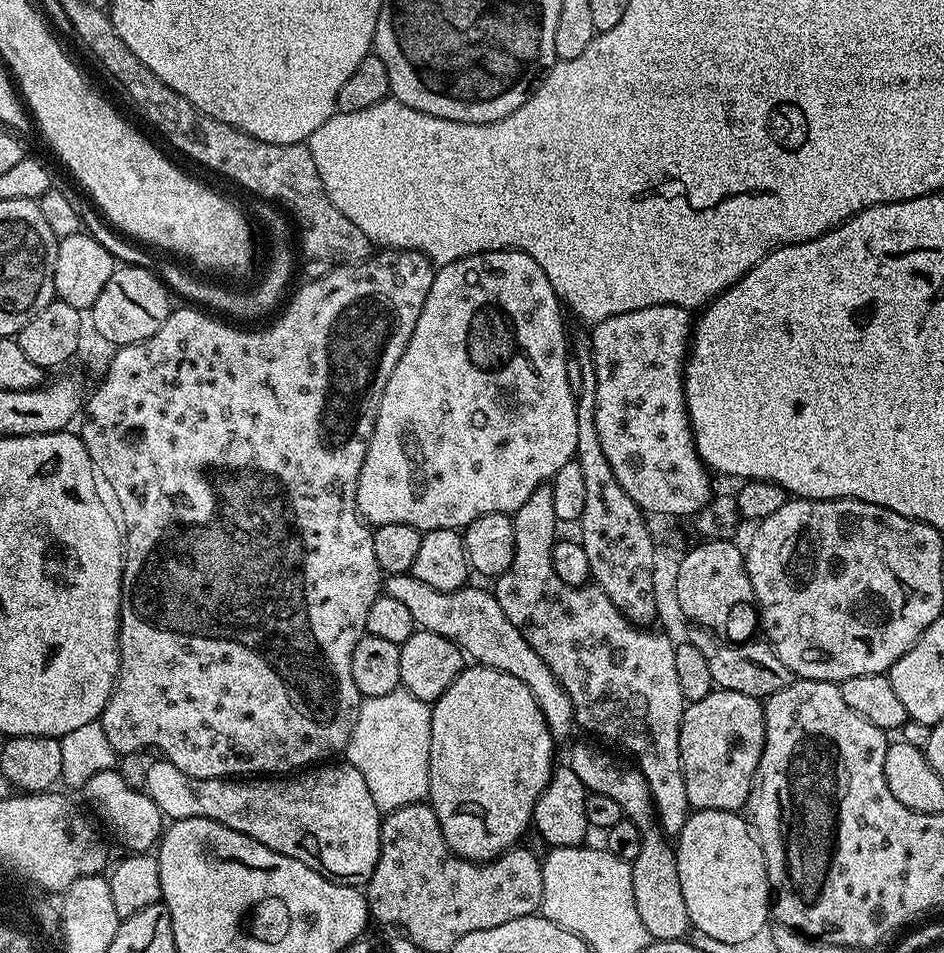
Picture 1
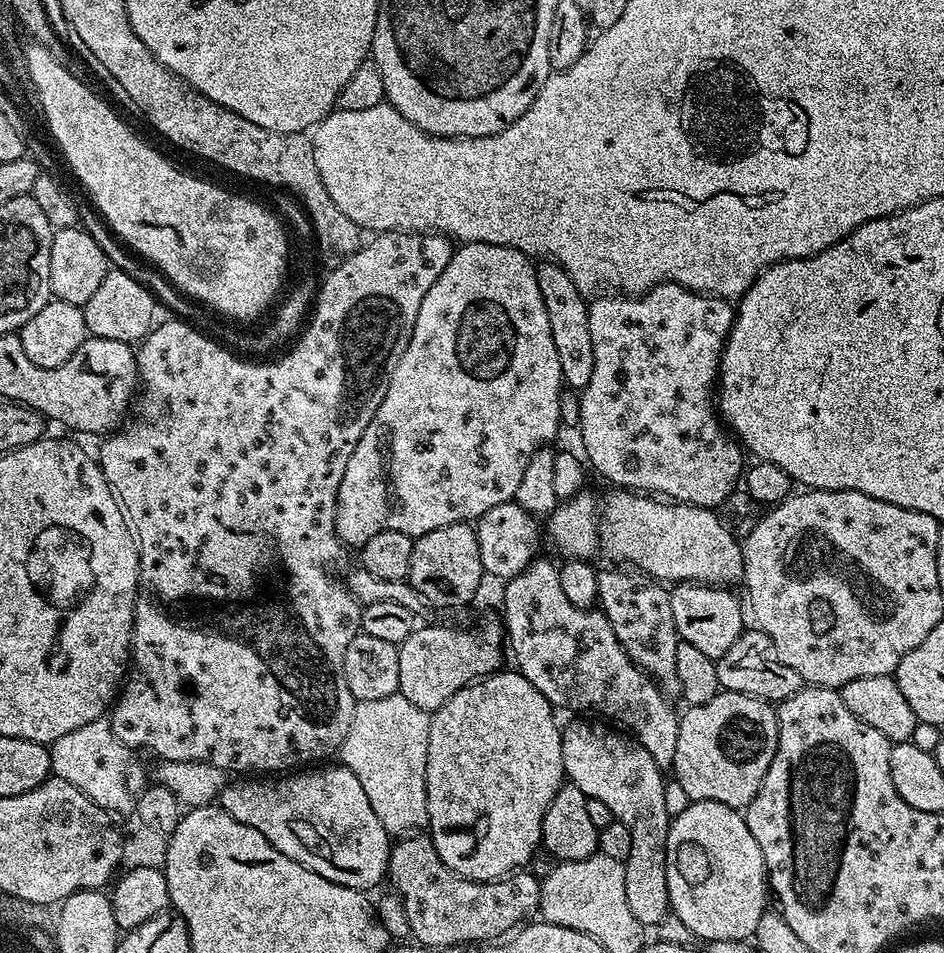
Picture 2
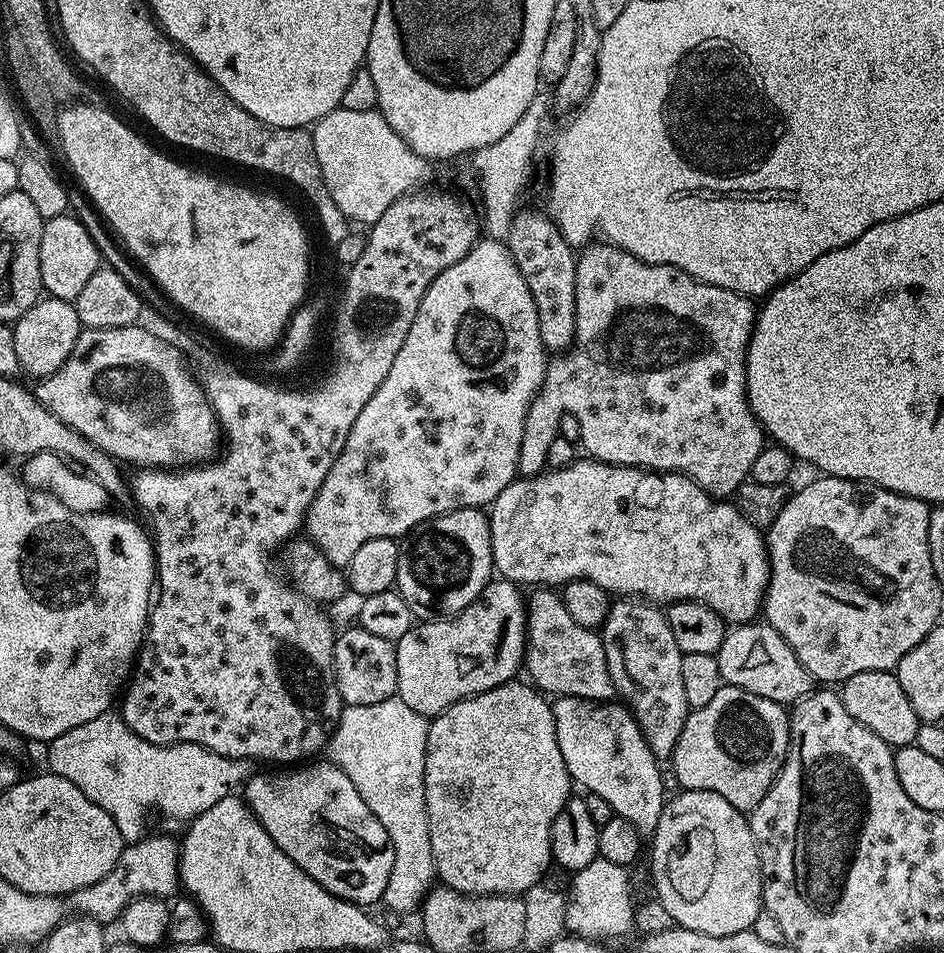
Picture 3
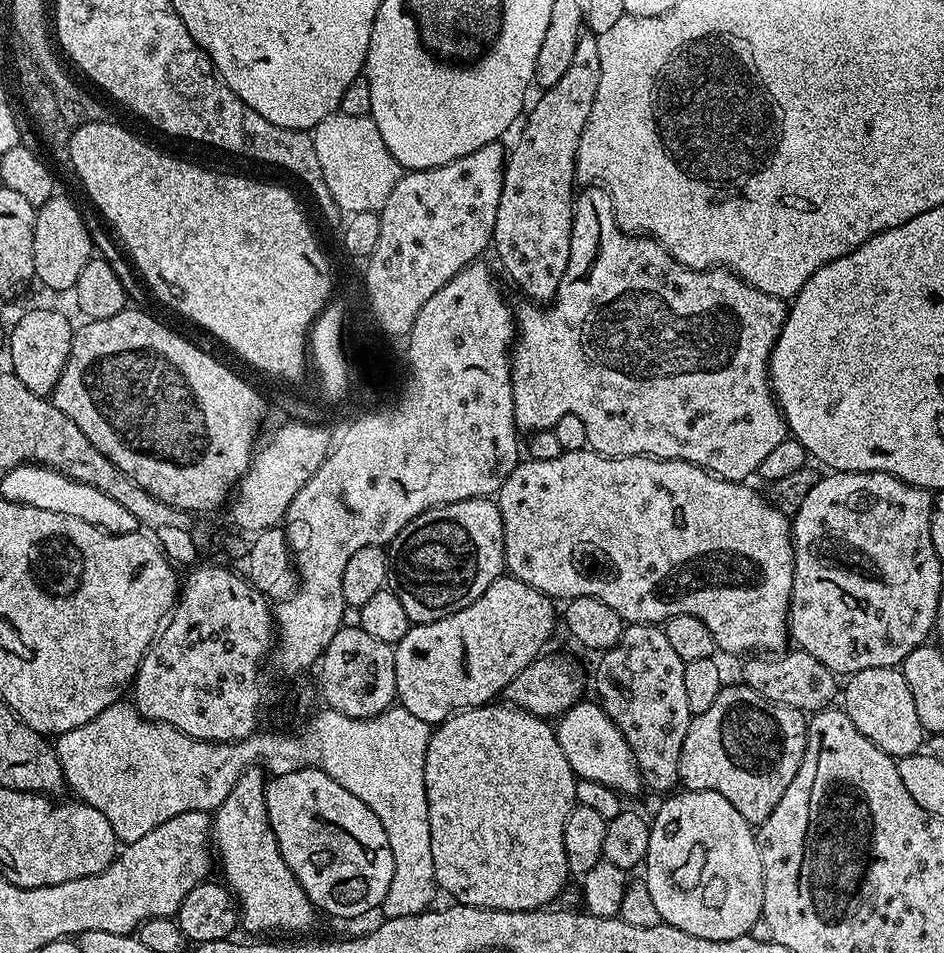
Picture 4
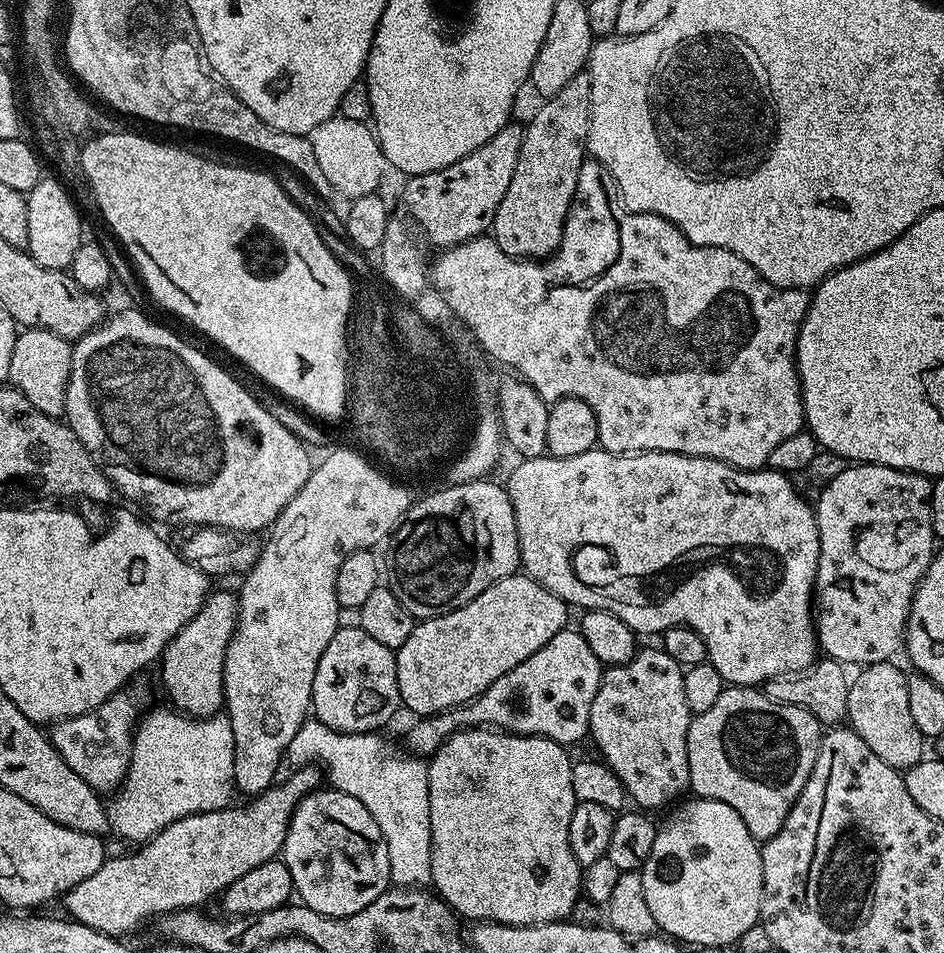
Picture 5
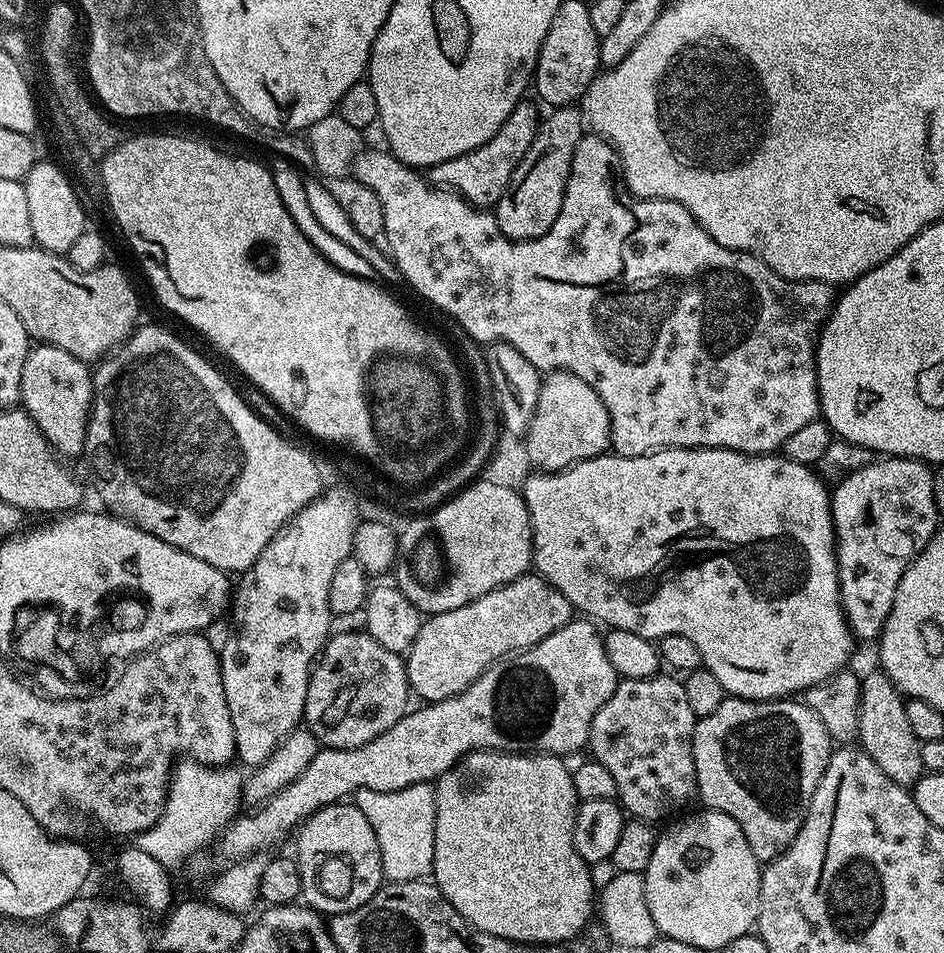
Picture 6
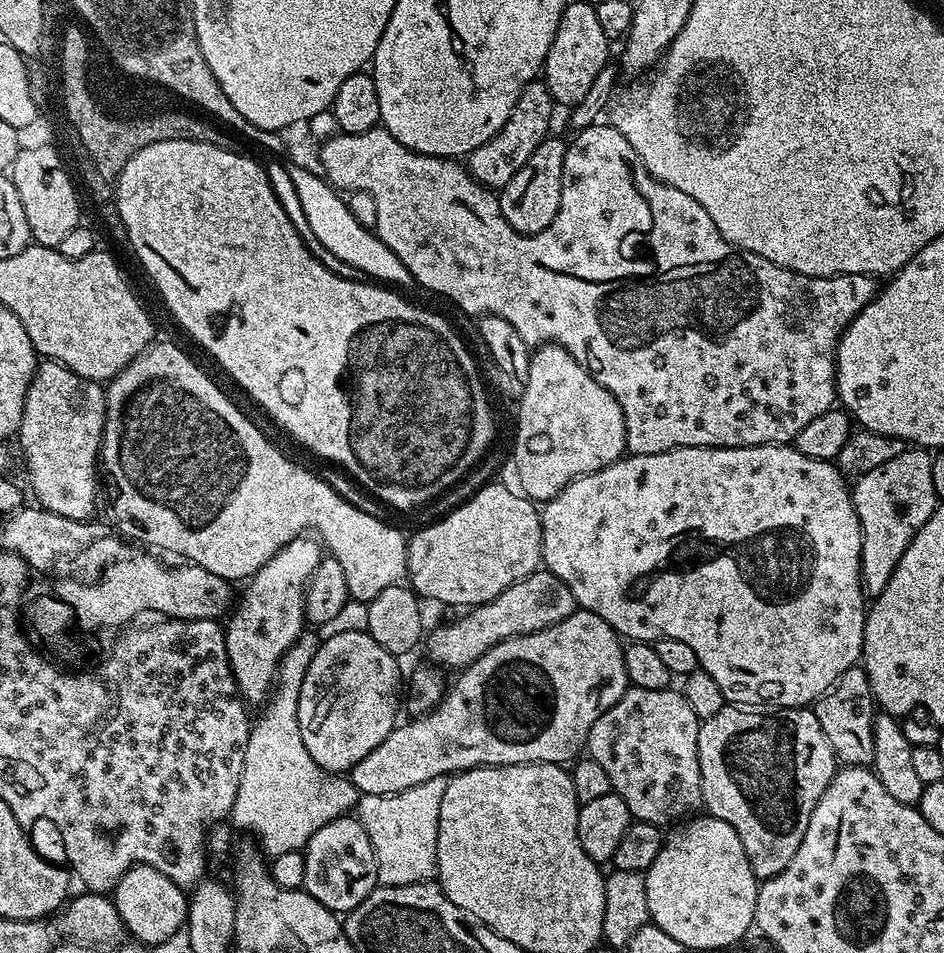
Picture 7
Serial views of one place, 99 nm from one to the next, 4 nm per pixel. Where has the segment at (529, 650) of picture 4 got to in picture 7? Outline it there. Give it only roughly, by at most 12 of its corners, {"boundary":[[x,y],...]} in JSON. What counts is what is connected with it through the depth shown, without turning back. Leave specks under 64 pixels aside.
{"boundary":[[547,570],[426,636],[429,661],[463,670],[498,642],[577,611]]}

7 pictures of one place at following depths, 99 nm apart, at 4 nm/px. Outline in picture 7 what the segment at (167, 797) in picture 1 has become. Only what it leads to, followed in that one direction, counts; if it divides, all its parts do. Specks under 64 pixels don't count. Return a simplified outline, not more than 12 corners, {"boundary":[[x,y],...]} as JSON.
{"boundary":[[355,815],[302,849],[303,891],[347,914],[378,887],[374,846]]}

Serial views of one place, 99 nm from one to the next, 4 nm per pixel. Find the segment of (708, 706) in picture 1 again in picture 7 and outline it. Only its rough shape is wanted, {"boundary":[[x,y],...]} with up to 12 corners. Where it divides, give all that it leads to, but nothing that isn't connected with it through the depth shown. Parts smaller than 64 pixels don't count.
{"boundary":[[811,707],[698,730],[707,815],[757,881],[798,854],[838,761]]}

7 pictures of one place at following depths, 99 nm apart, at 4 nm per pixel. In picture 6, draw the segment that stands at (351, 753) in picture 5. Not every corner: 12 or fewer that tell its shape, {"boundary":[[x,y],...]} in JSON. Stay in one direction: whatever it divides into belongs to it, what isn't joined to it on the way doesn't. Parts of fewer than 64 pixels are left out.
{"boundary":[[360,788],[385,881],[431,877],[436,790]]}

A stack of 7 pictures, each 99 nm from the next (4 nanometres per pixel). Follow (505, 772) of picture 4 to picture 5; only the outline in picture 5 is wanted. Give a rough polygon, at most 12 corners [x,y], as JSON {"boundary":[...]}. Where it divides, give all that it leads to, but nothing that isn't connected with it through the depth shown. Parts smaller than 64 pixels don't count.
{"boundary":[[495,728],[428,765],[432,882],[468,922],[569,919],[573,757]]}

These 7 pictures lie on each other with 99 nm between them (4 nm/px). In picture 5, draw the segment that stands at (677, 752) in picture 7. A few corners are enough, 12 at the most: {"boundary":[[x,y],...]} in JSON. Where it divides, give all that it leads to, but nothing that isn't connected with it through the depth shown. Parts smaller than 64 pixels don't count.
{"boundary":[[603,669],[588,736],[637,809],[689,791],[685,669]]}

